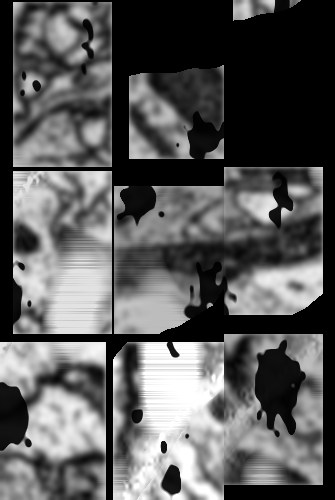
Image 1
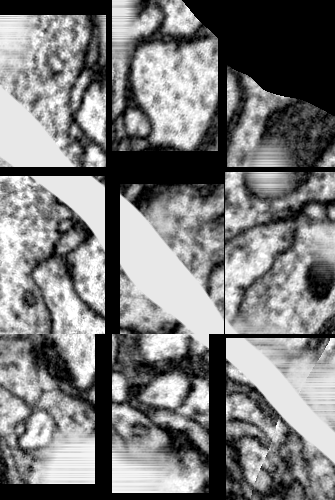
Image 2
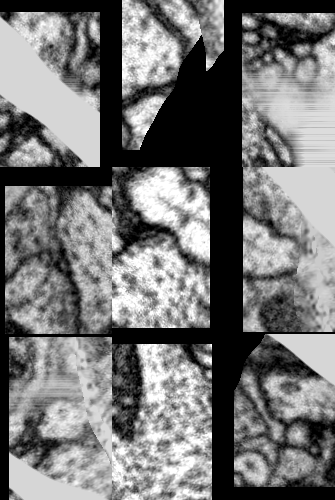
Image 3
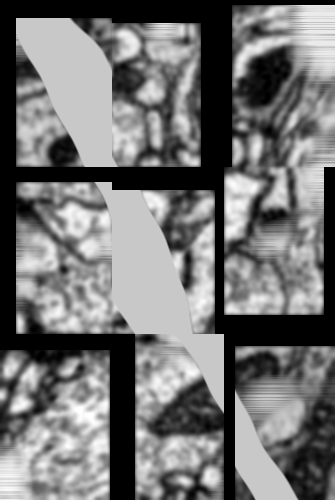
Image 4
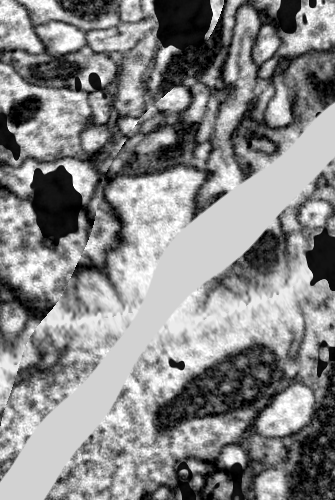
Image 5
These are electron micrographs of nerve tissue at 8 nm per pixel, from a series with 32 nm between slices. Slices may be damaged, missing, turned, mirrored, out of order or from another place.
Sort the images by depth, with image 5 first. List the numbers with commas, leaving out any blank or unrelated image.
5, 4, 1, 2, 3

